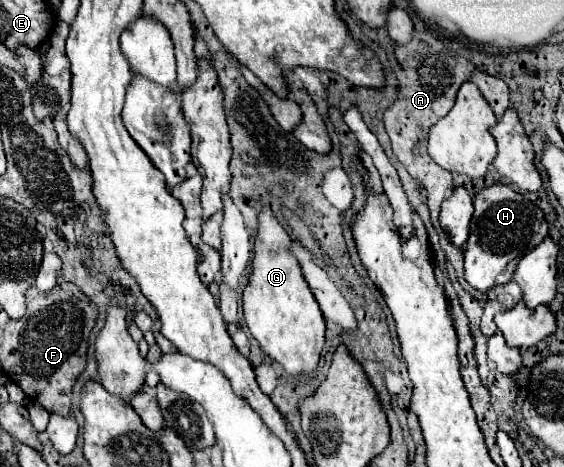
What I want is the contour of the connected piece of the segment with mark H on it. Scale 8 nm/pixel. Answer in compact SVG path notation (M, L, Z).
M494 183L474 197L474 215L470 221L470 237L464 249L466 281L478 291L510 283L518 261L532 251L548 235L542 209L526 195L516 193L508 185Z

